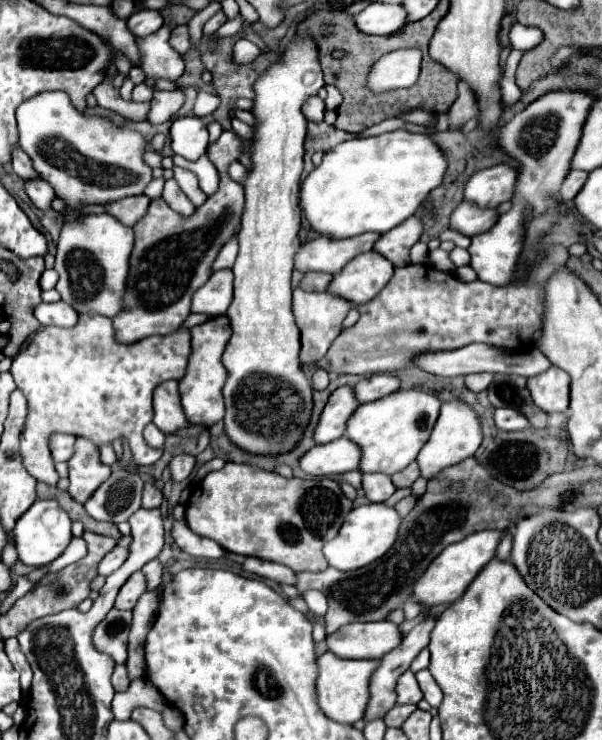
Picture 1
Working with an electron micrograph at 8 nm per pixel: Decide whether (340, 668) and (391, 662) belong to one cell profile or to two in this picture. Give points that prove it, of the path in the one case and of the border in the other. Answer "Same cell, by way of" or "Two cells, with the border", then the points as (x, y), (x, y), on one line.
Two cells, with the border (362, 722), (363, 716), (365, 715), (367, 702), (369, 702), (369, 680), (370, 677), (373, 675), (373, 672), (378, 668), (379, 665), (377, 660)

